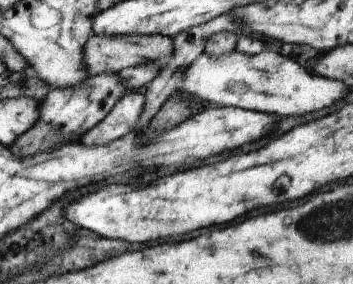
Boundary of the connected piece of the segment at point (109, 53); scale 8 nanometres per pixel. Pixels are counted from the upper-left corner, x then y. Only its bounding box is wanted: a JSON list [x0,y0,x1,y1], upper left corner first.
[84,36,174,75]

